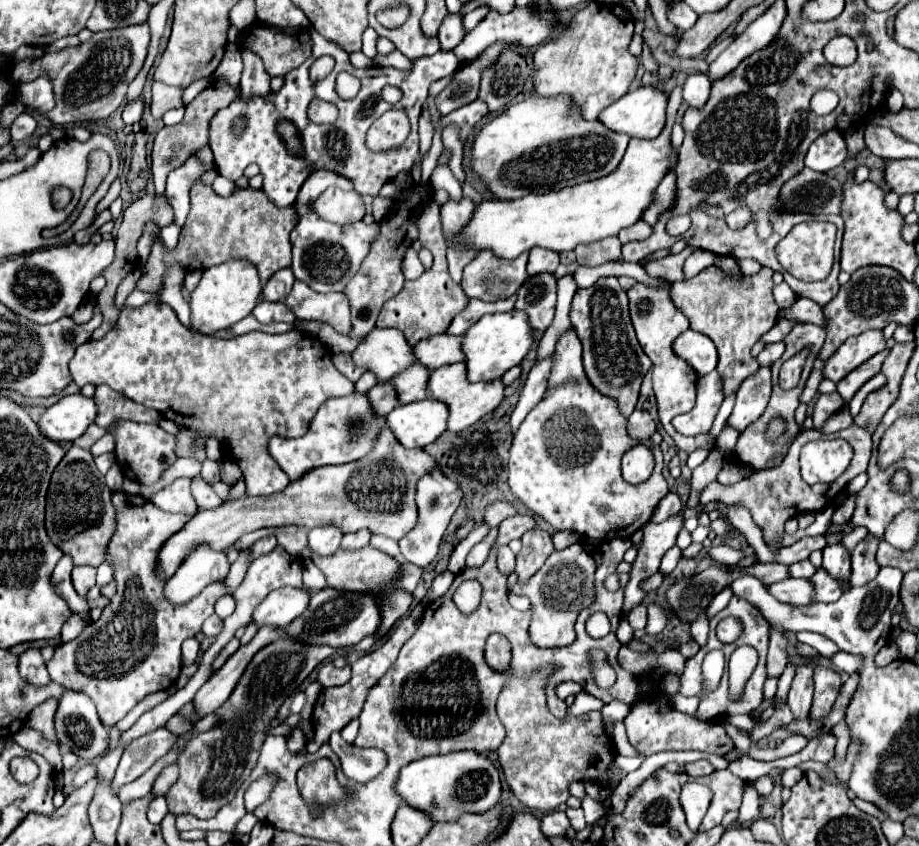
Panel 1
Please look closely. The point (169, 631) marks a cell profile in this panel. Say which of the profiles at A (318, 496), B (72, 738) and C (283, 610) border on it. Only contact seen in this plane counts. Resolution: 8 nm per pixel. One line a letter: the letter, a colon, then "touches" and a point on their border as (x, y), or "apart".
A: touches (162, 547)
B: touches (92, 702)
C: apart

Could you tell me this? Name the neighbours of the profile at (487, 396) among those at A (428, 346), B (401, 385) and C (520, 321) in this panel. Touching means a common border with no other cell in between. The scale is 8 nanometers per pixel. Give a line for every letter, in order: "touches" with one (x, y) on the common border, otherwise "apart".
A: touches (448, 364)
B: touches (428, 383)
C: touches (476, 381)

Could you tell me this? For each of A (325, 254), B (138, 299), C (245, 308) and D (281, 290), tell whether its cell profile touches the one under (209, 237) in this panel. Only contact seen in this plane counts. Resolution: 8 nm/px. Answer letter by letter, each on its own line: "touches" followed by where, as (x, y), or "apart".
A: touches (290, 234)
B: touches (146, 290)
C: touches (239, 257)
D: touches (274, 273)

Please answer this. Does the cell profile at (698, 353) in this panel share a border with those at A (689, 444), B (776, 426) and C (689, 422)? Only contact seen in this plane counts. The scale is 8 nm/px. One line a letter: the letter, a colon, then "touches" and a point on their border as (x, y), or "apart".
A: touches (680, 356)
B: apart
C: touches (708, 373)

